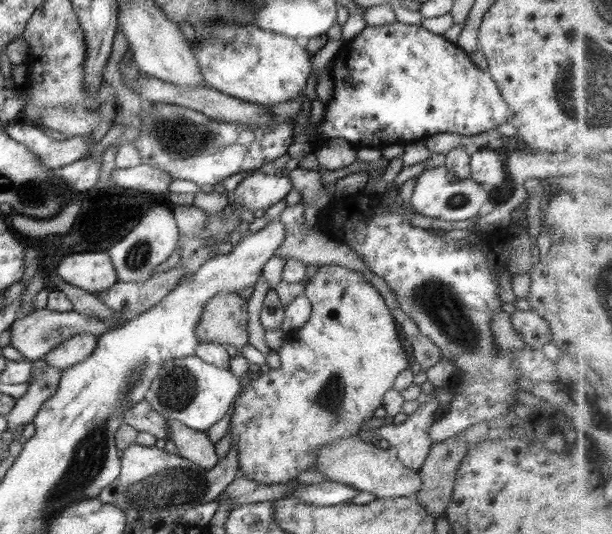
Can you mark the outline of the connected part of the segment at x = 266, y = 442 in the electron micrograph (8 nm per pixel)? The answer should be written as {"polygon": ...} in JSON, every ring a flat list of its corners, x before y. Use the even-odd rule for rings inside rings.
{"polygon":[[339,265,319,266,316,274,311,277,310,283,304,287,304,292,312,305,312,312,307,323,301,329,288,333,289,340,285,339,282,347,277,351,281,357,281,367,278,371,261,373,258,379,249,379,244,391,236,397,233,412,230,414,229,433,231,433,232,447,236,447,239,471,247,479,261,485,291,482,300,473,314,469,312,463,316,460,316,451,320,447,344,437,358,437,359,429,374,416,374,411,381,407,383,396,393,387,397,376,409,368,405,349,400,343,402,333,395,326,397,320,391,314,391,309,385,305,385,299,379,294,379,291,365,280,361,273,353,272,351,269]]}

